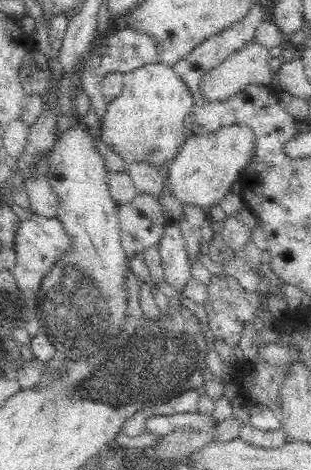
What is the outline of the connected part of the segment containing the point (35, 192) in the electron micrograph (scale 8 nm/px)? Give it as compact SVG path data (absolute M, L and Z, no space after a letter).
M46 175L25 176L21 185L27 193L33 213L45 218L56 217L58 196Z

